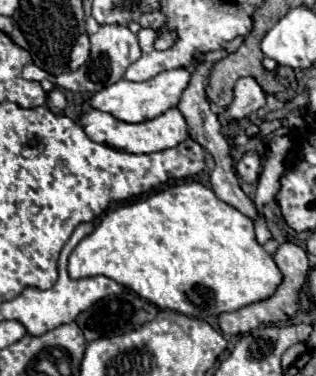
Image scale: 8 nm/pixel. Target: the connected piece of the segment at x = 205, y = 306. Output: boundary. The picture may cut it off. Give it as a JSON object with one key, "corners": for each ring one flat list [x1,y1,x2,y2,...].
{"corners":[[182,182,104,214,96,228,72,250,68,258,68,274,74,280,106,276,120,286,134,290,158,308,176,310,202,320,260,302,272,296,282,282,282,274,272,256,266,254,254,238,252,220,218,200,216,194,200,182]]}

